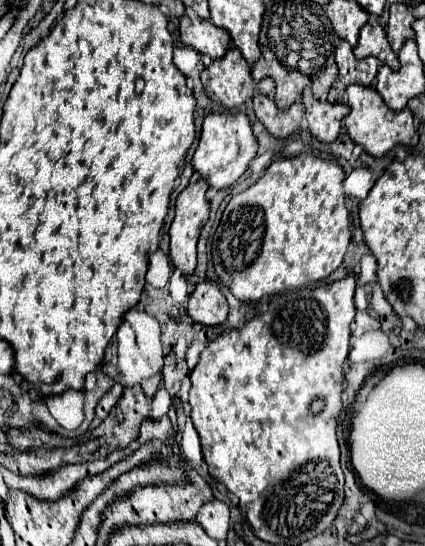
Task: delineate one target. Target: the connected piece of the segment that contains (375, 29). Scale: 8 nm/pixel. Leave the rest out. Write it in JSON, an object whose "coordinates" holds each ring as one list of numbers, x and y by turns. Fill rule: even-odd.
{"coordinates":[[367,23,361,27,361,33,359,33,359,43,357,47,353,49,355,57,357,59,365,59,369,55,377,57,381,63,389,65,393,71,399,69,399,61,397,61,397,55,393,53,387,37,385,37,385,31,381,29,381,25,373,25,373,23]]}

